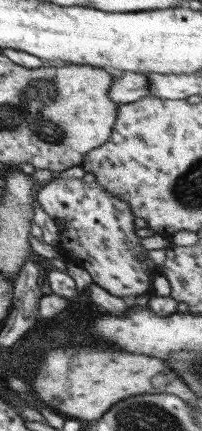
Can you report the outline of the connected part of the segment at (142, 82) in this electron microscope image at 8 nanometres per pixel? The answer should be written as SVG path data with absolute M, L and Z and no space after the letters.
M122 72L122 76L113 79L108 97L120 106L149 97L150 89L151 81L147 75Z

